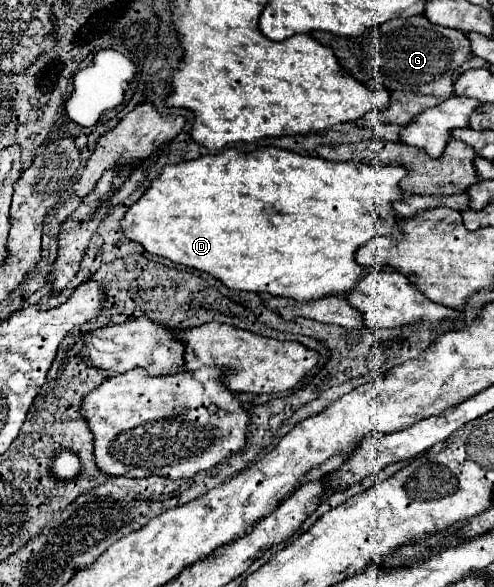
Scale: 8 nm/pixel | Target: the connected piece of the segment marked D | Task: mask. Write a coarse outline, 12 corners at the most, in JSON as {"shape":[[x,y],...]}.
{"shape":[[265,146],[165,166],[121,228],[309,302],[403,240],[407,170]]}

